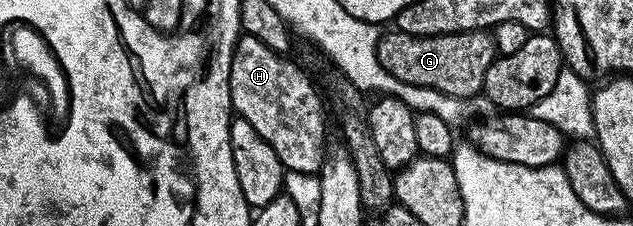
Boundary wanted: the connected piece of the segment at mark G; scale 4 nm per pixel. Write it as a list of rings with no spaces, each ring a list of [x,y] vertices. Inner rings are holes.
[[[388,30],[378,45],[379,63],[397,80],[438,90],[448,97],[472,99],[482,91],[484,73],[496,58],[494,36],[489,30],[461,31],[451,35],[413,35]]]

